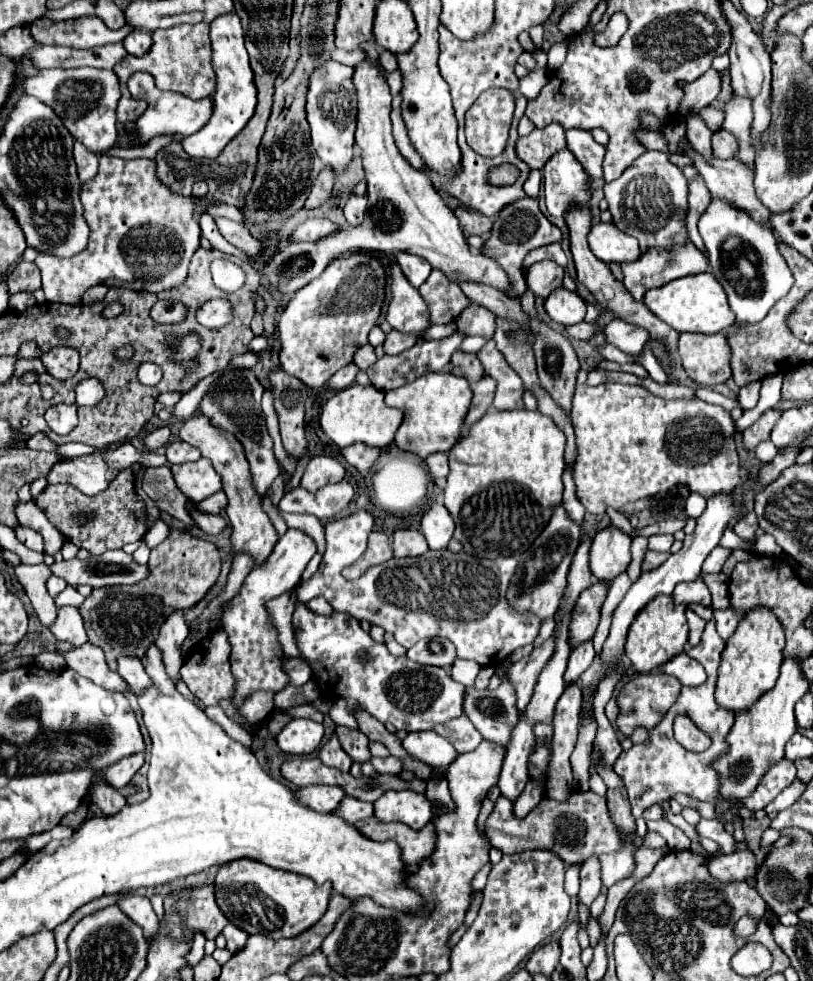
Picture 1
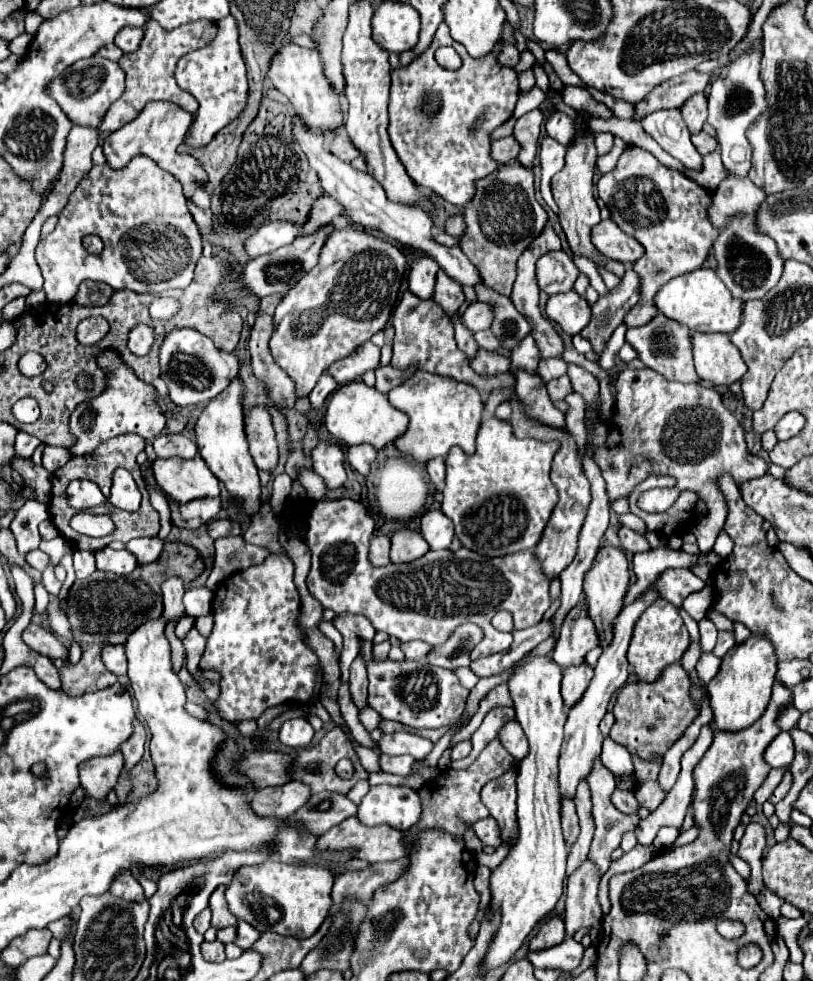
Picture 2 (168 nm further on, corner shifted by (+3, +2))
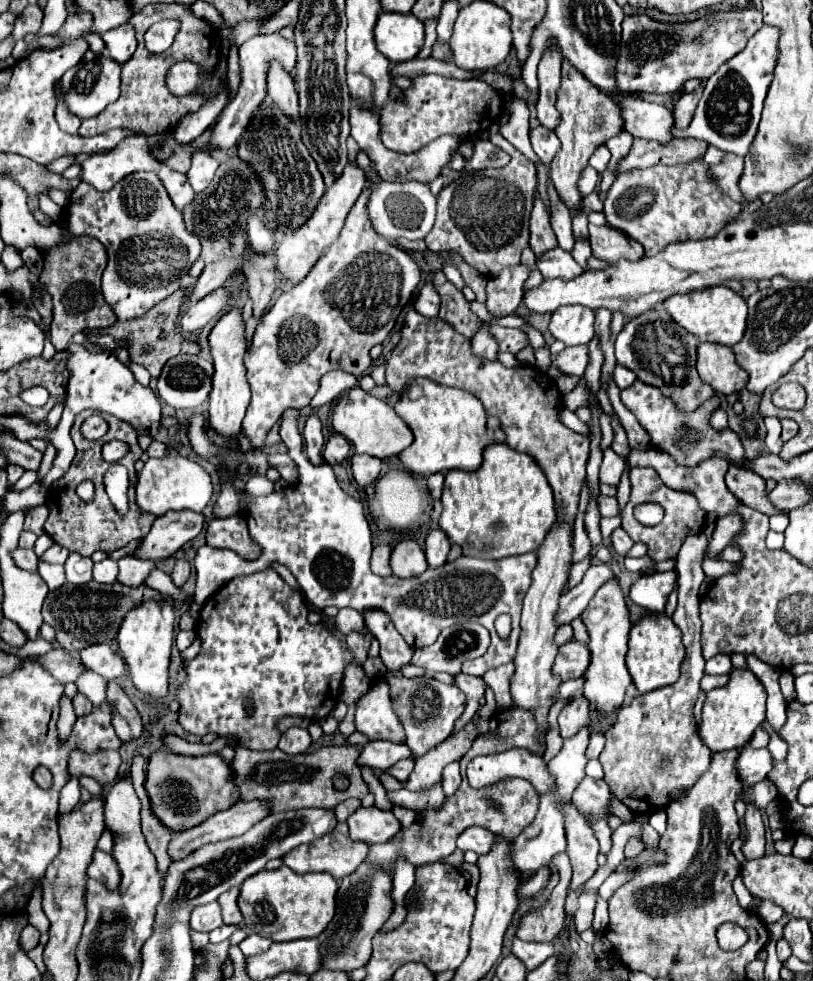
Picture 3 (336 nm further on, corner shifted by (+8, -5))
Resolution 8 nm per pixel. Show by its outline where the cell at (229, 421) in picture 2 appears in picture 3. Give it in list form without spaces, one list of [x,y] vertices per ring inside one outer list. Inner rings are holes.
[[[231,304],[225,310],[225,314],[217,320],[217,324],[211,328],[207,336],[207,342],[209,342],[209,354],[215,366],[213,390],[209,394],[209,424],[215,432],[225,436],[227,440],[235,440],[239,436],[241,422],[243,422],[243,416],[251,398],[247,376],[245,376],[247,368],[243,364],[249,342],[247,342],[247,332],[245,332],[245,320],[237,304]]]

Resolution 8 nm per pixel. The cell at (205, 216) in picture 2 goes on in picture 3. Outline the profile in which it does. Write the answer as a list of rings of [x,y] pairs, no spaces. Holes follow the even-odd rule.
[[[161,166],[159,172],[157,172],[157,176],[161,178],[163,186],[167,188],[167,192],[169,192],[171,200],[173,200],[173,204],[175,204],[179,210],[183,210],[183,208],[193,200],[195,192],[193,192],[191,184],[187,182],[187,176],[185,176],[185,174],[175,172],[175,170],[171,170],[169,166]]]

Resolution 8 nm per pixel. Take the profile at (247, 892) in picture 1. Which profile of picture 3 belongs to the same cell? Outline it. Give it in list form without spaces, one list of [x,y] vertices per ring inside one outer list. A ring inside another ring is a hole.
[[[291,868],[261,870],[241,884],[239,908],[245,924],[263,938],[273,942],[287,942],[299,938],[319,936],[329,920],[335,916],[337,882],[327,872],[323,874],[295,874]]]

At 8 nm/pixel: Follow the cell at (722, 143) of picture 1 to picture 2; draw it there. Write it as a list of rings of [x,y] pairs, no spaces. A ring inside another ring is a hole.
[[[700,131],[698,135],[694,135],[694,137],[692,137],[692,143],[694,143],[694,147],[698,149],[698,153],[700,153],[700,155],[714,153],[714,151],[716,151],[716,147],[718,147],[716,137],[712,137],[712,135],[704,133],[704,131]]]

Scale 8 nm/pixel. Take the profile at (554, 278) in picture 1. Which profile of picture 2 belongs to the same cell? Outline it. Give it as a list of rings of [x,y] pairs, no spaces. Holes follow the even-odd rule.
[[[550,251],[538,259],[536,279],[540,291],[554,295],[570,291],[578,277],[578,269],[574,261],[564,251]]]

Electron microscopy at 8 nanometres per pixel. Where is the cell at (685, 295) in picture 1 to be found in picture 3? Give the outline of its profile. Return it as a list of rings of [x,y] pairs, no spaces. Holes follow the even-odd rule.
[[[713,286],[703,292],[691,292],[683,296],[671,296],[665,300],[665,308],[671,318],[683,326],[687,332],[695,334],[699,342],[715,342],[733,346],[745,334],[745,320],[747,320],[747,302],[741,294],[733,292],[729,286]]]

